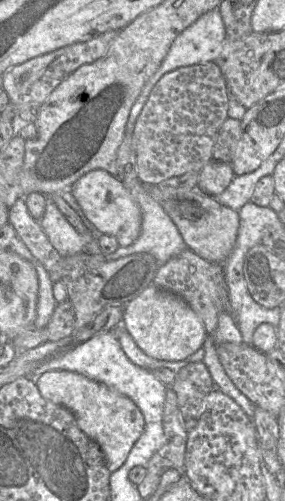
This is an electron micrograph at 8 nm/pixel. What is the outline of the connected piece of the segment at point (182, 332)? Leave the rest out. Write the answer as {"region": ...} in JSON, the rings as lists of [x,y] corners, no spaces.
{"region":[[[153,284],[123,307],[121,325],[146,355],[158,360],[184,360],[202,347],[207,337],[202,320],[182,298]]]}

